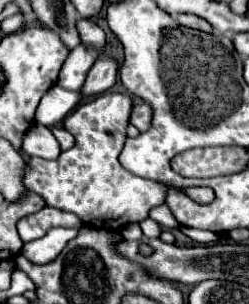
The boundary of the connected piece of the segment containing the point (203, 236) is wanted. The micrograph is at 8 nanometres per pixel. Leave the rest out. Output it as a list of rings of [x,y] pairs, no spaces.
[[[179,226],[179,230],[189,236],[193,242],[200,244],[210,244],[219,241],[220,235],[211,231],[199,230],[195,228],[187,228],[187,226]]]

